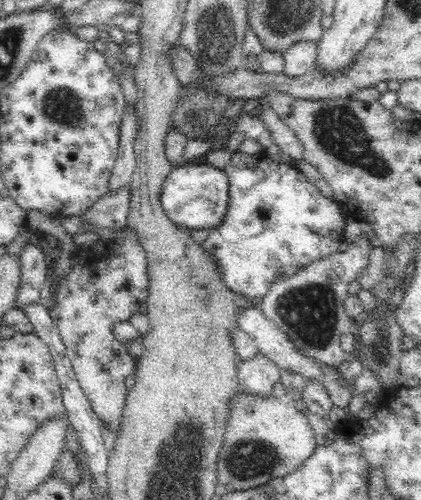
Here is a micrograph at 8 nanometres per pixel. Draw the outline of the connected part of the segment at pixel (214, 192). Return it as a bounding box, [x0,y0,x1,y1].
[160,164,228,231]

